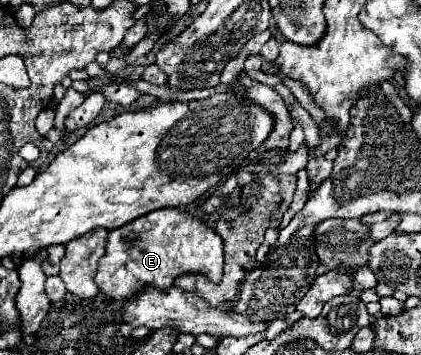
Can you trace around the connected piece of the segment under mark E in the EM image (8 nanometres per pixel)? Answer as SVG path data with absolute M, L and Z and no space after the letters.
M158 209L108 233L106 255L100 259L96 285L108 299L126 303L146 287L166 291L174 279L184 273L196 273L210 281L220 281L222 265L222 239L214 229L184 211Z

